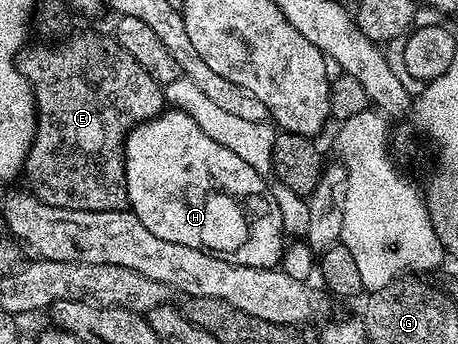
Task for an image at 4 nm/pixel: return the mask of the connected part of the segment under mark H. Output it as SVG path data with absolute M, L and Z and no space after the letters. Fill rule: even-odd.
M165 110L154 120L149 120L146 124L136 124L129 131L129 137L125 140L125 181L129 199L128 211L133 212L135 218L139 218L139 222L143 222L143 226L147 226L147 230L151 230L151 234L155 234L155 238L163 238L163 242L179 242L179 246L191 246L195 250L210 252L213 256L223 258L227 262L235 262L239 266L276 268L282 263L280 261L281 247L284 246L285 240L287 241L287 233L283 226L283 218L279 214L279 206L273 197L273 188L271 184L268 184L270 181L255 170L251 170L251 166L247 166L247 162L243 162L243 158L231 154L231 150L227 150L227 146L219 146L219 142L215 142L215 138L207 138L207 134L203 134L203 130L199 130L199 122L195 122L195 118L191 118L186 112Z

